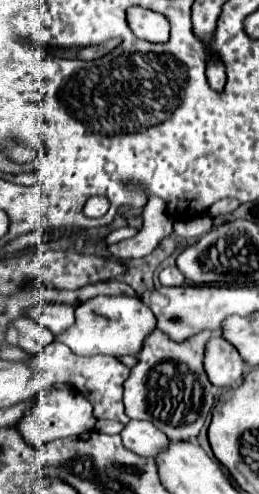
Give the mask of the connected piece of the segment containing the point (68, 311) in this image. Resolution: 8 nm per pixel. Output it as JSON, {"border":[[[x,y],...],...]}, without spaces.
{"border":[[[40,304],[28,310],[28,316],[48,328],[54,336],[60,336],[74,324],[74,308],[70,304]]]}

